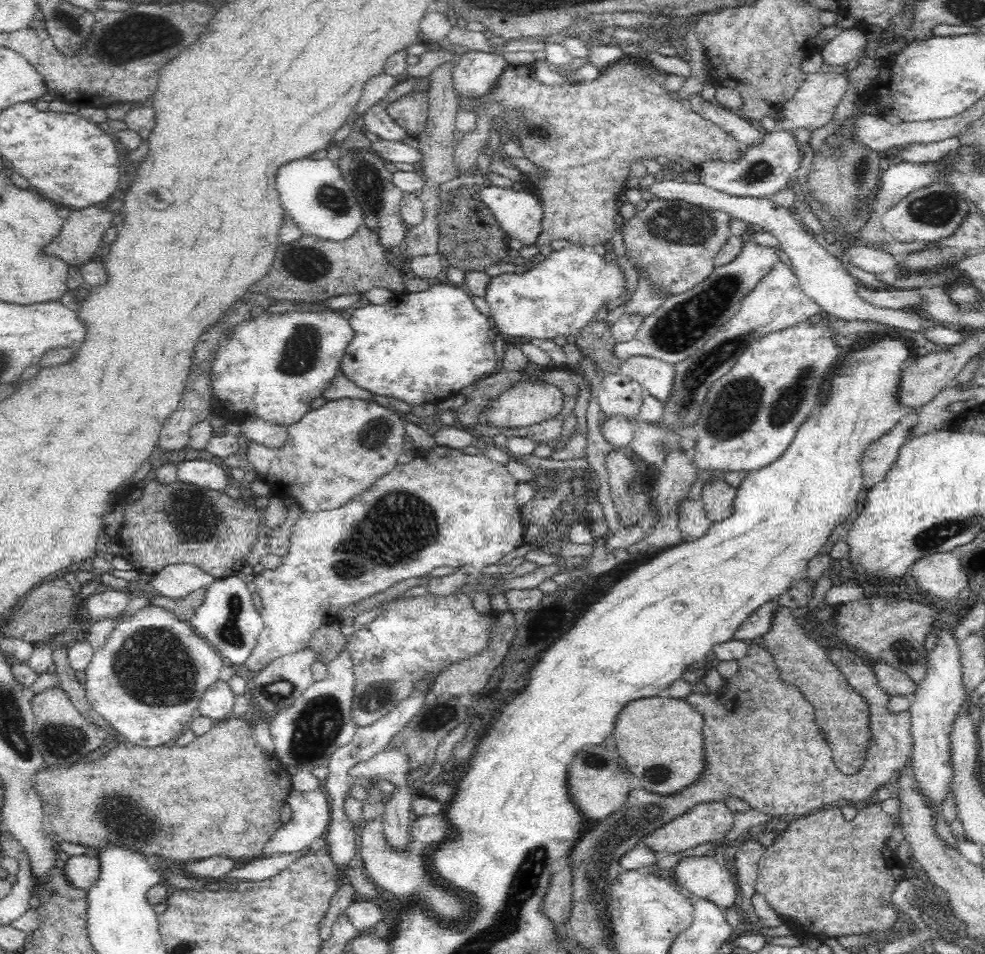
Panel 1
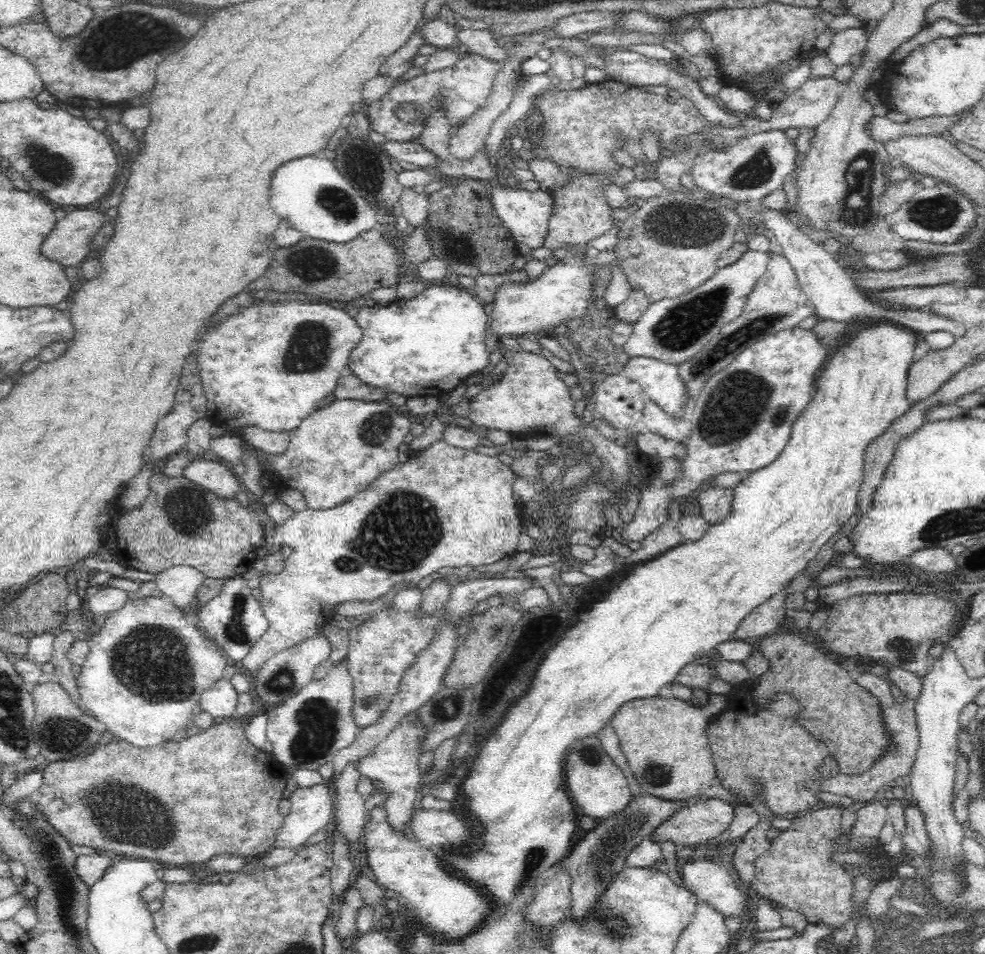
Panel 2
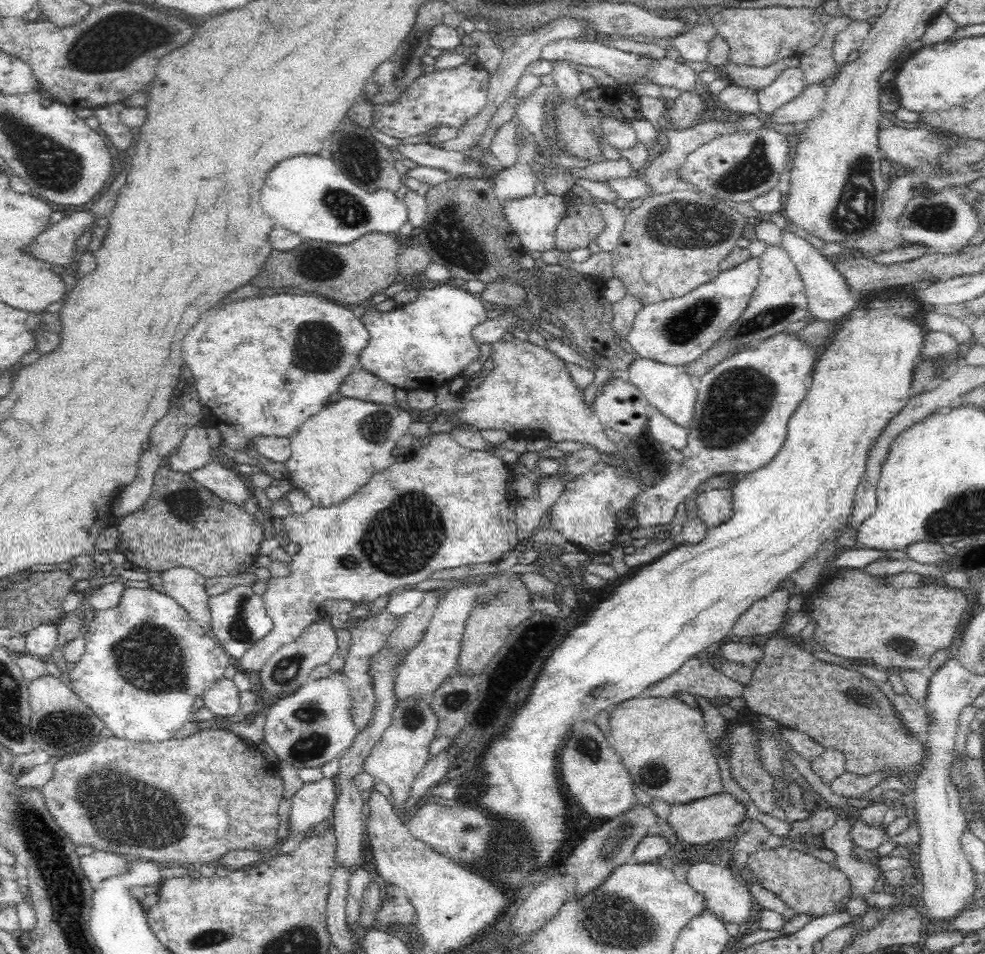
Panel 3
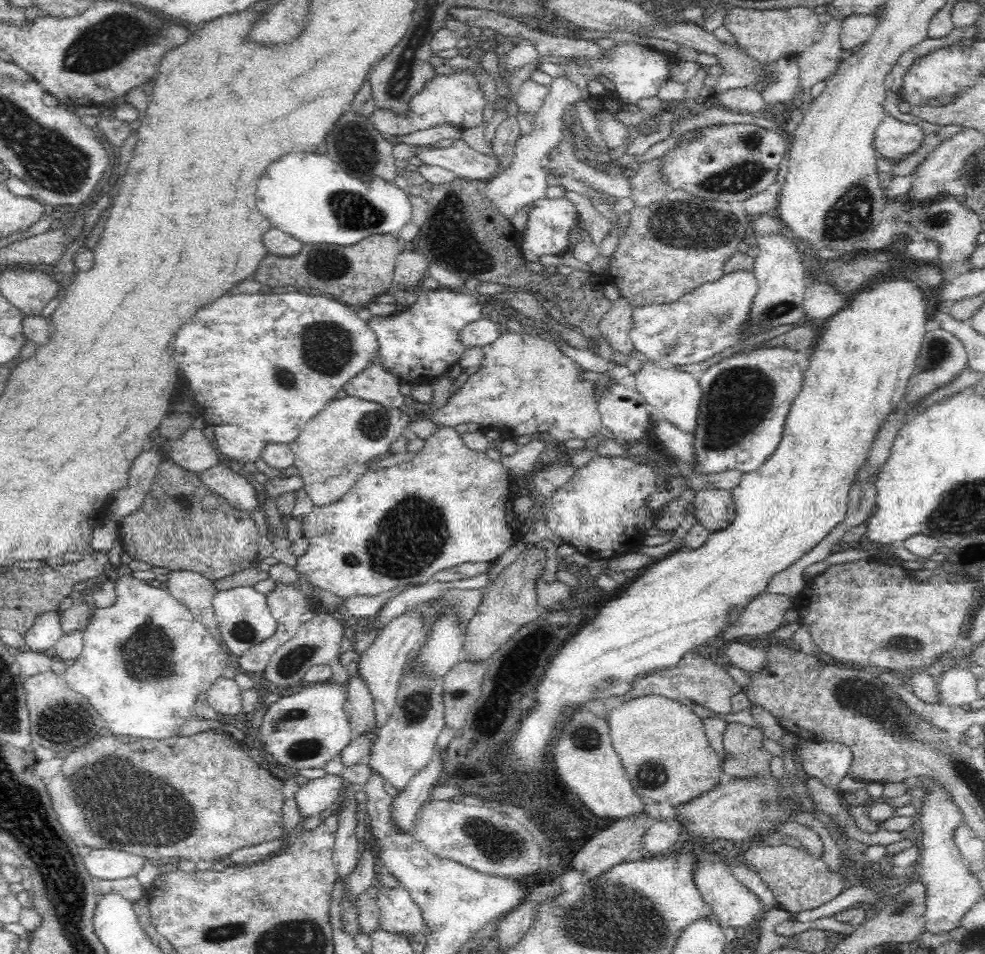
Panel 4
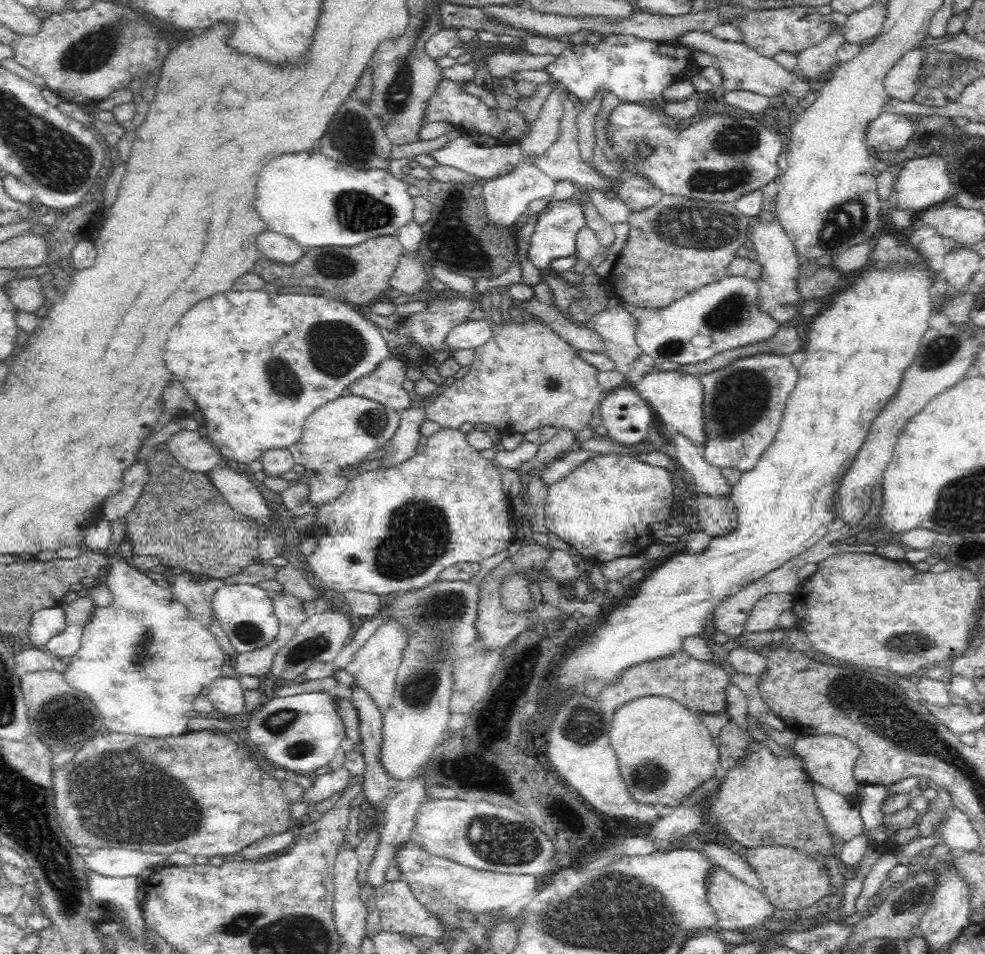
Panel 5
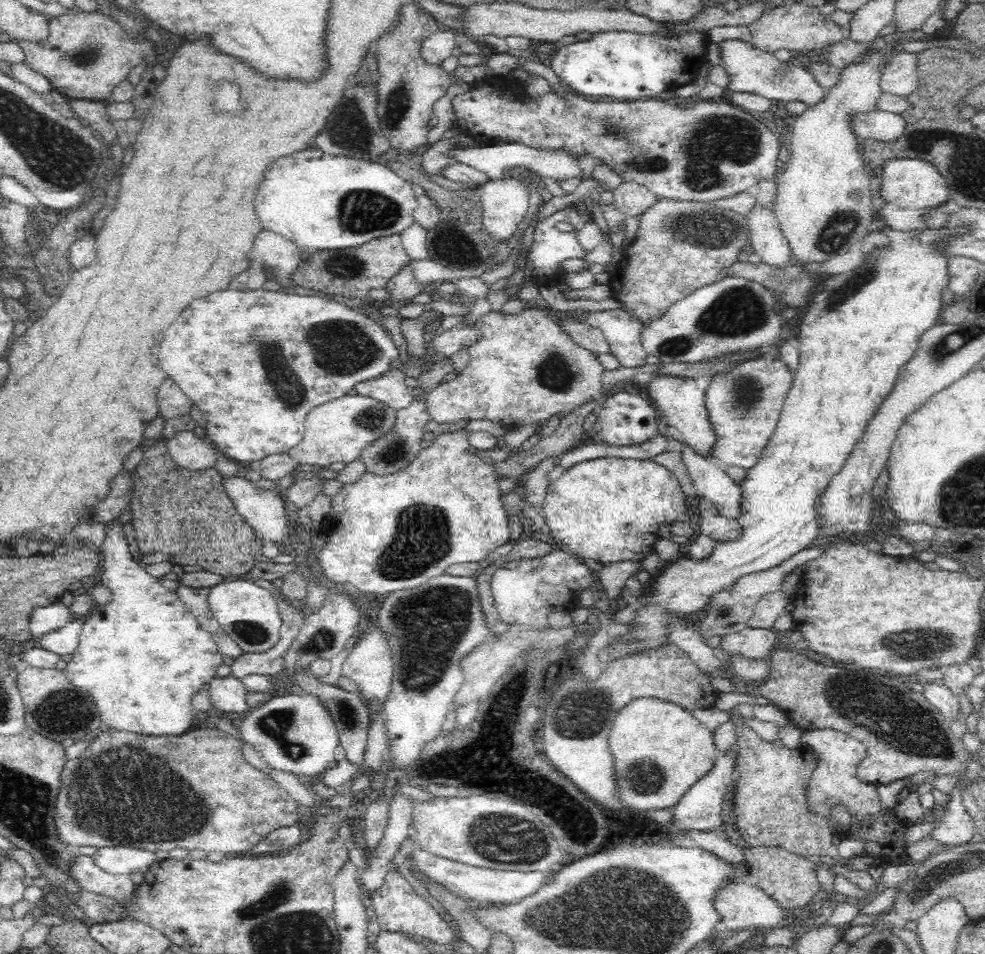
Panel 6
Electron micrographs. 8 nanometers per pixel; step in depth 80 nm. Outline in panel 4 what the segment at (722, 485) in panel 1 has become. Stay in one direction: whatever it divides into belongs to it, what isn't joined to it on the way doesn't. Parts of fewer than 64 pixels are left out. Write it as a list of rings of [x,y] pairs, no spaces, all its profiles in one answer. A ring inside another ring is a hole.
[[[702,489],[695,494],[693,503],[696,505],[698,523],[709,534],[726,530],[737,514],[731,491]]]

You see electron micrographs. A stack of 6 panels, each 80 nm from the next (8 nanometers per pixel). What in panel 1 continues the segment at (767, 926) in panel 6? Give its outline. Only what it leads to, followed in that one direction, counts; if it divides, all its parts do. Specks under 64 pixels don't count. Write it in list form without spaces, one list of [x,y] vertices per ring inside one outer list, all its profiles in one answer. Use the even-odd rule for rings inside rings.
[[[683,858],[673,868],[671,878],[692,893],[696,899],[709,900],[724,912],[728,908],[736,907],[736,884],[720,858]]]

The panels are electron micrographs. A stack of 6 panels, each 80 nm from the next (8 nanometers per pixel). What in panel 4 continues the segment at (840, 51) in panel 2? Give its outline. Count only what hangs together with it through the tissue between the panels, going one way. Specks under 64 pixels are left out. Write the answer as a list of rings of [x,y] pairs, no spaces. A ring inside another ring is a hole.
[[[869,12],[864,14],[851,14],[843,20],[840,34],[842,50],[850,50],[868,42],[878,27],[878,14]]]

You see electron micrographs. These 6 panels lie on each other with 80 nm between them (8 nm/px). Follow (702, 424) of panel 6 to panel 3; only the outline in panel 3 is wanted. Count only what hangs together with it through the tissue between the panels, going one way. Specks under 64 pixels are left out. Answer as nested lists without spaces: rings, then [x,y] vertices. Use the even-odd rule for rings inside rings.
[[[636,357],[629,370],[625,373],[625,377],[644,394],[647,403],[656,407],[662,416],[669,418],[681,428],[686,430],[690,428],[695,414],[698,386],[685,368],[664,365],[655,360]]]

